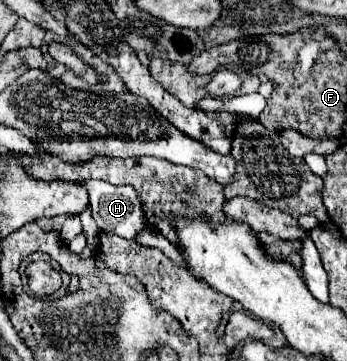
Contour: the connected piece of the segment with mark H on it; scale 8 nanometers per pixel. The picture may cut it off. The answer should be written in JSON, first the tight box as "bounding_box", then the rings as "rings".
{"bounding_box":[86,180,146,240],"rings":[[[90,180],[86,188],[90,194],[92,218],[100,230],[134,240],[136,232],[146,228],[146,218],[132,186],[112,186],[102,180]]]}

